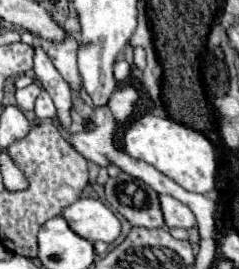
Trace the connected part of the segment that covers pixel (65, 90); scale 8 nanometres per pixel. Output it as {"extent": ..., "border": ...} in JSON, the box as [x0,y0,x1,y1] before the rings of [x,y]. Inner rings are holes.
{"extent":[33,46,71,130],"border":[[[35,46],[35,68],[33,70],[41,86],[49,92],[49,96],[55,102],[57,120],[61,122],[63,130],[69,130],[71,126],[71,90],[41,46]]]}

